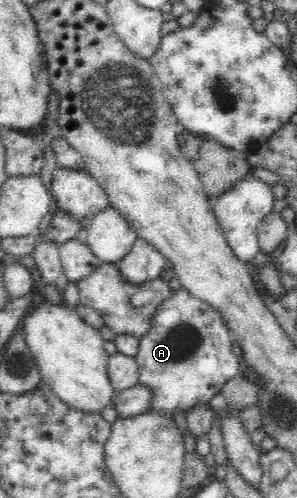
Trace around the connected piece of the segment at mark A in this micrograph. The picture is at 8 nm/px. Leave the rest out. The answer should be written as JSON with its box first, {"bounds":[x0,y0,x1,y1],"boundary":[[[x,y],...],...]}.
{"bounds":[135,287,244,414],"boundary":[[[181,287],[174,290],[154,311],[151,326],[139,338],[135,355],[138,362],[139,383],[154,392],[152,410],[170,414],[176,409],[186,413],[197,403],[206,403],[228,379],[244,377],[239,353],[233,349],[230,328],[222,312]]]}

